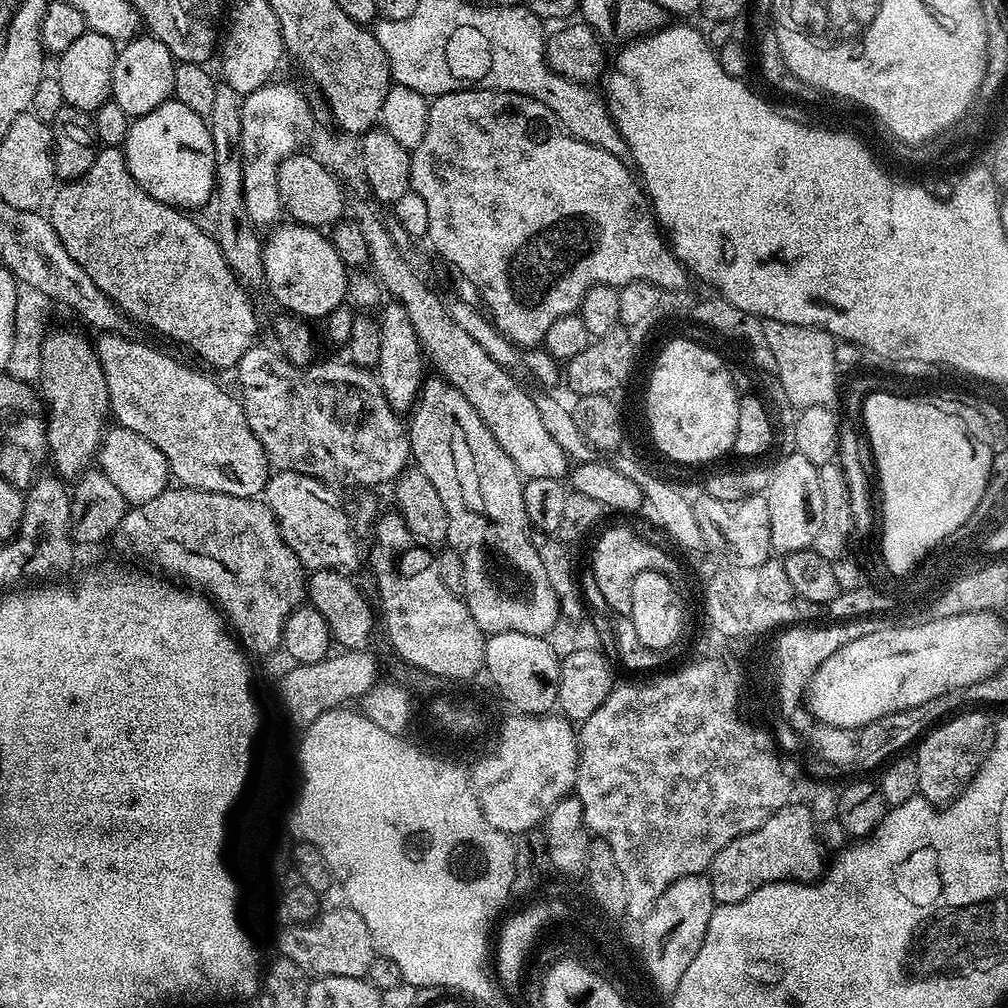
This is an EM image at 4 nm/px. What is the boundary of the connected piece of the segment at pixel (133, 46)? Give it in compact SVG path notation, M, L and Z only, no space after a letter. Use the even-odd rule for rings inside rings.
M141 34L127 41L116 53L110 99L118 102L118 106L122 106L130 118L150 114L150 110L173 99L176 65L177 61L173 60L170 50L166 50L162 41L151 34Z

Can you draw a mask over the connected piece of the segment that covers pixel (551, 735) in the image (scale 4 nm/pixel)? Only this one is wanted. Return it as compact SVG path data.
M559 714L526 716L509 715L509 720L500 724L494 739L492 754L484 756L479 762L472 764L469 774L470 786L474 790L474 798L490 826L509 834L528 832L531 828L539 829L544 817L559 800L563 800L576 787L576 771L580 761L580 741L573 721L565 720Z

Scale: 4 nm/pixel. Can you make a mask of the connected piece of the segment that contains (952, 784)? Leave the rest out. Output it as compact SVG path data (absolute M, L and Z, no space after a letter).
M964 712L953 720L947 720L937 723L915 745L917 748L914 753L918 774L916 791L925 800L937 806L951 804L964 791L969 780L975 776L980 769L980 764L987 756L994 731L990 720L988 724L987 718L980 712Z

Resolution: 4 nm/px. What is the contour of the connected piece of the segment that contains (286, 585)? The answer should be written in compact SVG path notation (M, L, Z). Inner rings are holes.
M169 486L165 488L162 494L158 494L158 498L150 498L150 502L129 507L123 520L120 522L118 536L124 539L124 544L128 547L130 555L137 556L138 559L145 560L146 563L153 564L156 568L161 568L161 570L156 570L163 573L165 577L175 578L177 581L189 580L189 582L192 583L189 585L191 585L193 589L199 590L203 595L209 597L212 603L215 604L217 609L222 613L227 627L234 633L235 639L239 641L253 657L255 657L254 655L268 656L275 648L279 649L281 647L284 638L284 623L286 622L286 618L293 610L301 607L302 601L306 596L306 569L294 554L294 550L290 550L290 546L286 546L286 542L282 538L280 527L274 518L274 514L268 509L268 505L264 503L263 499L260 498L218 494L217 492L207 492L206 490L186 488L183 486Z

